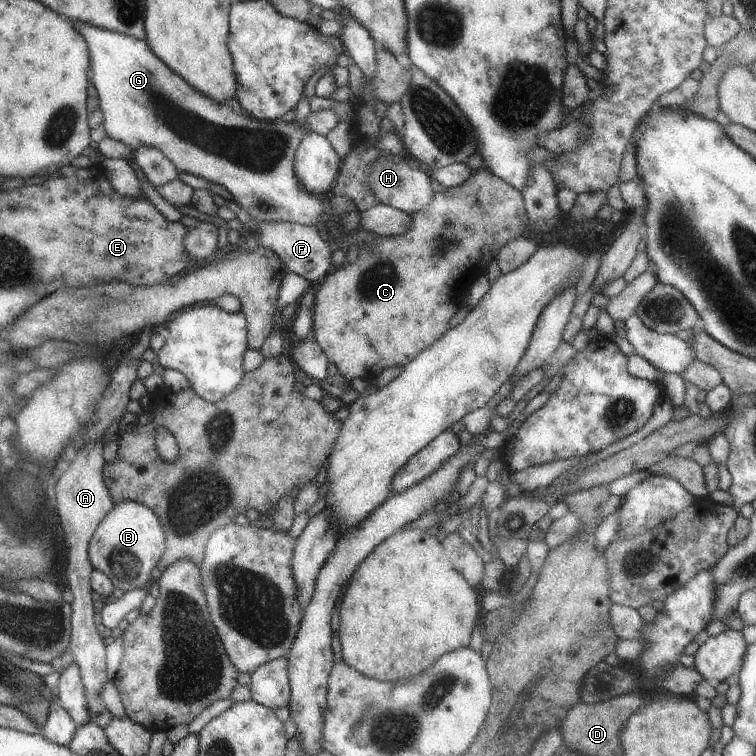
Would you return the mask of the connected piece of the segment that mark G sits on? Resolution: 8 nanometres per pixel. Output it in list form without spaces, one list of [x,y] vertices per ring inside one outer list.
[[[73,22],[77,32],[86,40],[90,56],[89,82],[96,90],[98,108],[103,118],[106,136],[130,146],[133,150],[143,145],[156,148],[171,161],[178,172],[187,172],[204,178],[209,183],[219,184],[229,192],[231,199],[251,220],[285,221],[298,225],[325,226],[321,215],[328,210],[329,200],[308,193],[293,170],[292,160],[299,141],[307,133],[326,134],[337,124],[336,116],[329,108],[309,111],[303,121],[282,121],[281,118],[262,121],[237,114],[230,106],[208,99],[197,92],[188,82],[170,71],[146,45],[127,35],[111,32],[95,25]]]

